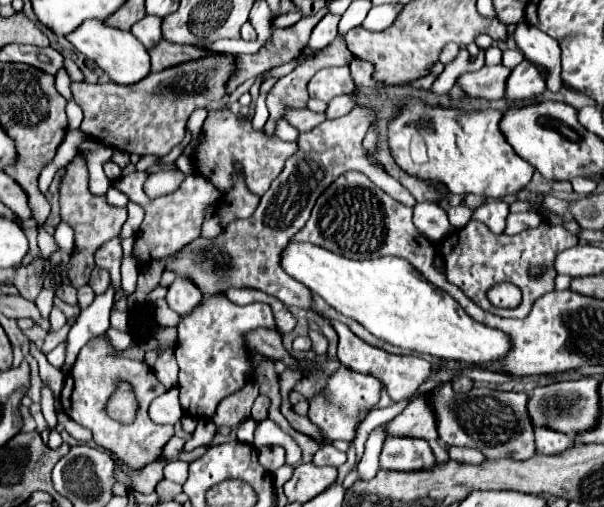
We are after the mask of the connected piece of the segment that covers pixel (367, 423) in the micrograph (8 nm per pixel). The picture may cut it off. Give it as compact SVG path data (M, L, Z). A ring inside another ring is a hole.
M404 400L398 403L394 403L387 410L373 409L366 416L366 418L364 418L364 424L362 424L362 428L358 430L358 438L354 440L354 448L356 448L358 460L362 458L362 452L364 452L364 442L366 442L366 438L368 438L368 432L376 428L377 426L390 421L396 415L401 413L407 406L408 401L409 400Z

